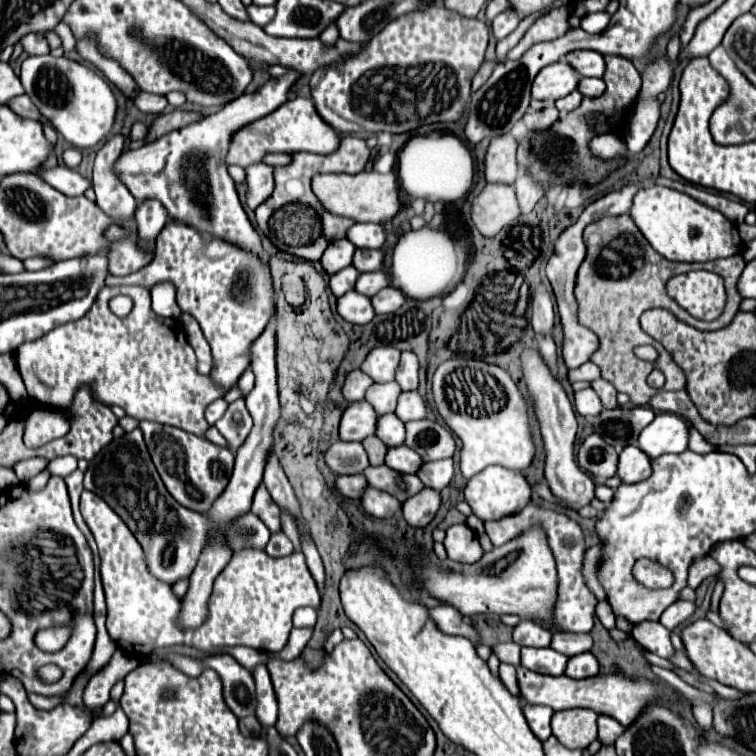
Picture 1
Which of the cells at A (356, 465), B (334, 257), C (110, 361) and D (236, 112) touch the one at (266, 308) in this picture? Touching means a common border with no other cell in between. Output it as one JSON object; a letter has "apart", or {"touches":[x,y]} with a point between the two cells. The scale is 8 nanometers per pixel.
{"A":"apart","B":"apart","C":{"touches":[128,285]},"D":{"touches":[221,240]}}

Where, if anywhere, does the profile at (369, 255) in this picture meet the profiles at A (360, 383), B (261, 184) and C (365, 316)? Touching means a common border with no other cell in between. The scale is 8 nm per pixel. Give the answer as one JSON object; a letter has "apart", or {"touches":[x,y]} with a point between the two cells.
{"A":"apart","B":"apart","C":"apart"}

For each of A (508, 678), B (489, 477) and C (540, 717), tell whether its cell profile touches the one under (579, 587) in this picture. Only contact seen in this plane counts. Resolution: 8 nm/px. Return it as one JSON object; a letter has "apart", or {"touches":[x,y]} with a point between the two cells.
{"A":"apart","B":{"touches":[509,515]},"C":"apart"}

